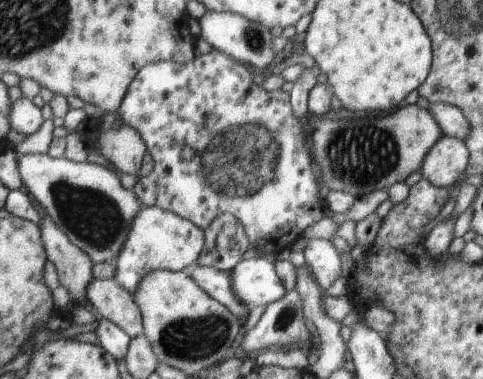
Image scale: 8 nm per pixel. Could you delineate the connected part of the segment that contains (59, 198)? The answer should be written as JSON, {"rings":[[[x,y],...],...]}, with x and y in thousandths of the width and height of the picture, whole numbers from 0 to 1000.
{"rings":[[[46,404],[33,422],[50,493],[151,641],[170,654],[195,697],[236,691],[269,620],[273,578],[282,578],[296,546],[277,504],[255,493],[246,462],[199,430],[151,427],[99,406]]]}

